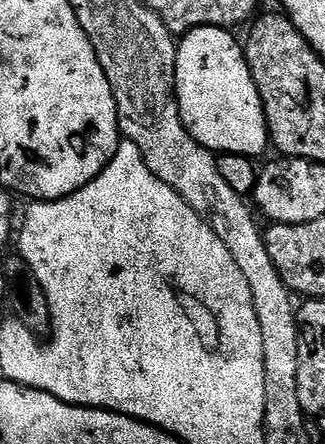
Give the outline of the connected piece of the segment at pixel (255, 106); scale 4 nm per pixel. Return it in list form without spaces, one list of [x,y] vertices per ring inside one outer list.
[[[200,26],[177,42],[177,103],[187,132],[218,155],[245,154],[256,159],[270,149],[265,109],[255,88],[242,43],[232,29]]]

